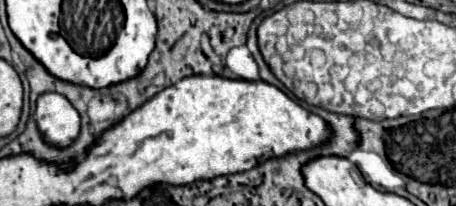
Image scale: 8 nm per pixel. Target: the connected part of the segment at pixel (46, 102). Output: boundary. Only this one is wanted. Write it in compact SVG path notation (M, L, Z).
M42 93L36 99L36 123L44 139L52 145L66 147L80 133L80 115L60 93Z

